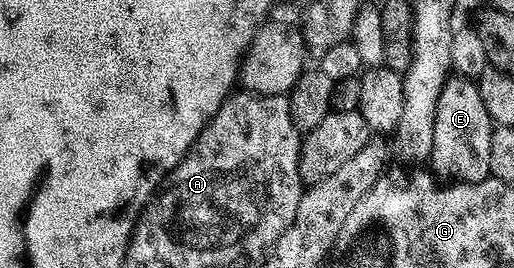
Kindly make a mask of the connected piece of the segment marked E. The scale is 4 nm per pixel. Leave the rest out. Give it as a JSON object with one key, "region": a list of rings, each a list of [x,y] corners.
{"region":[[[447,77],[446,87],[440,92],[440,100],[436,104],[436,128],[432,132],[429,169],[439,179],[454,182],[479,182],[491,177],[490,153],[494,128],[488,108],[484,108],[484,100],[480,100],[477,81]]]}

